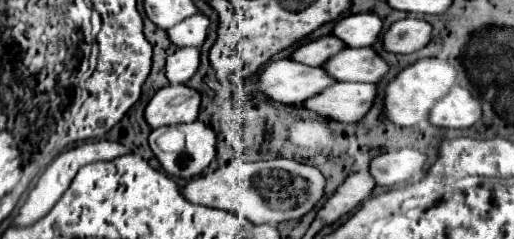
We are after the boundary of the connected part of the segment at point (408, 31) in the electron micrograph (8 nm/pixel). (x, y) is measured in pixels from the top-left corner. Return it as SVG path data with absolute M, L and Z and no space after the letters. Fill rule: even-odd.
M406 17L390 25L384 33L382 43L388 53L414 53L428 45L432 35L432 25L418 17Z

